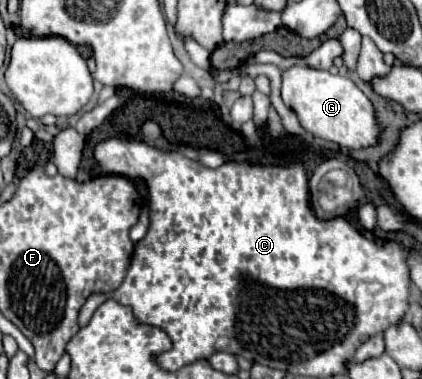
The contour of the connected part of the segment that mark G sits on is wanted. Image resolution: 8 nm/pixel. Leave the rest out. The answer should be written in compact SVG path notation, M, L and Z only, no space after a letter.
M294 65L282 73L282 99L284 105L296 113L302 129L324 141L348 149L366 149L380 141L382 127L376 121L374 105L348 77Z

